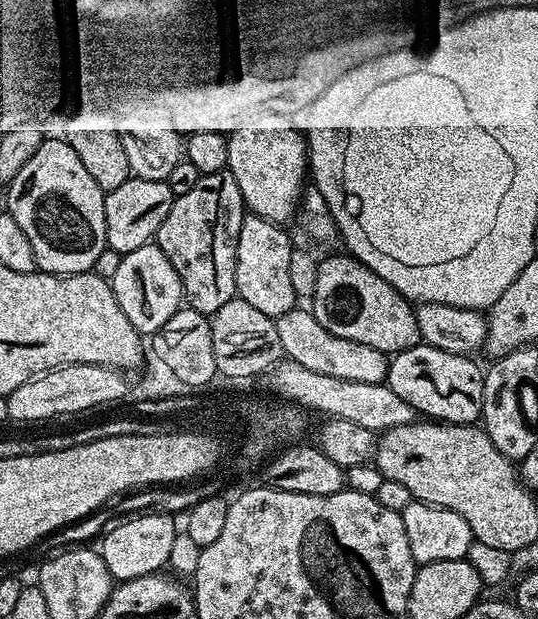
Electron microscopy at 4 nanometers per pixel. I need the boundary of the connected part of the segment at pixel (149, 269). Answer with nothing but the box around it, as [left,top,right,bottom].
[111,242,183,334]

